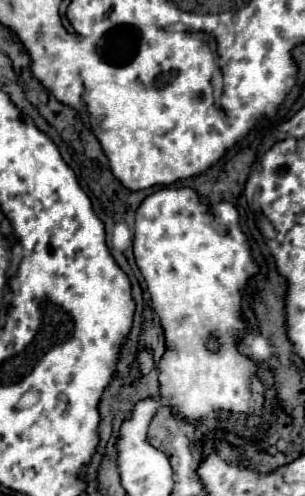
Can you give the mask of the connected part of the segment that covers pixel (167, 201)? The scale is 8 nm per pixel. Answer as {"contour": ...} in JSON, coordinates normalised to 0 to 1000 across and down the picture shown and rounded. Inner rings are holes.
{"contour":[[[538,377],[485,393],[446,425],[439,458],[439,522],[485,575],[498,611],[531,647],[544,671],[544,712],[518,732],[525,752],[525,792],[518,800],[459,808],[439,817],[426,841],[393,857],[380,889],[380,933],[400,938],[393,921],[413,921],[426,905],[466,905],[466,885],[479,885],[479,865],[525,817],[564,817],[577,833],[616,845],[656,845],[695,825],[748,825],[761,833],[852,833],[866,780],[839,760],[839,740],[826,728],[780,712],[774,683],[800,671],[800,651],[787,643],[787,583],[807,563],[839,550],[839,530],[820,518],[820,494],[780,454],[780,425],[754,409],[682,413],[643,393],[636,381],[564,381]],[[682,679],[715,679],[715,708],[682,704]]]}

